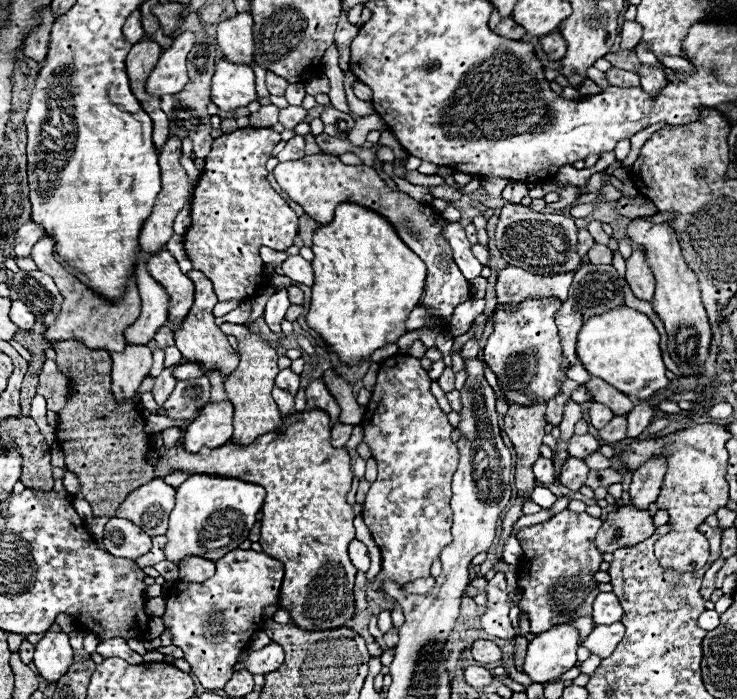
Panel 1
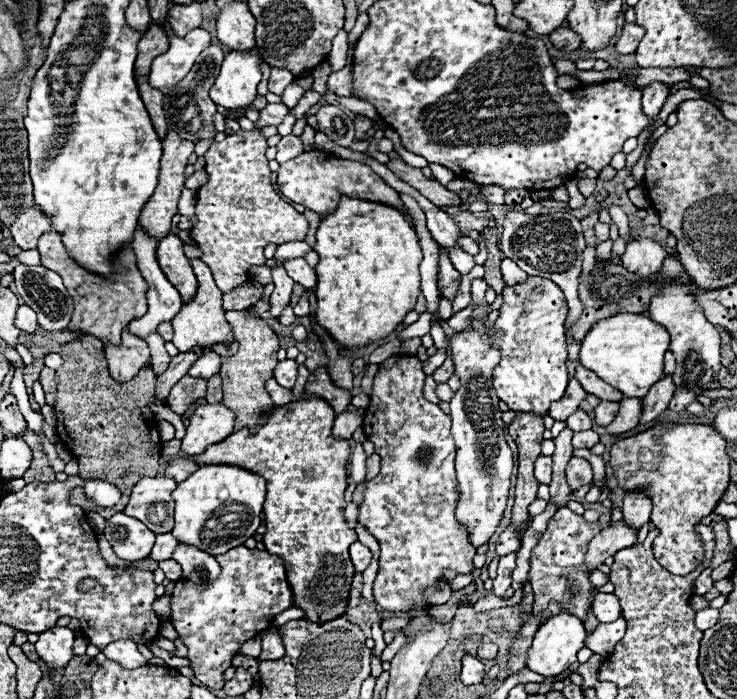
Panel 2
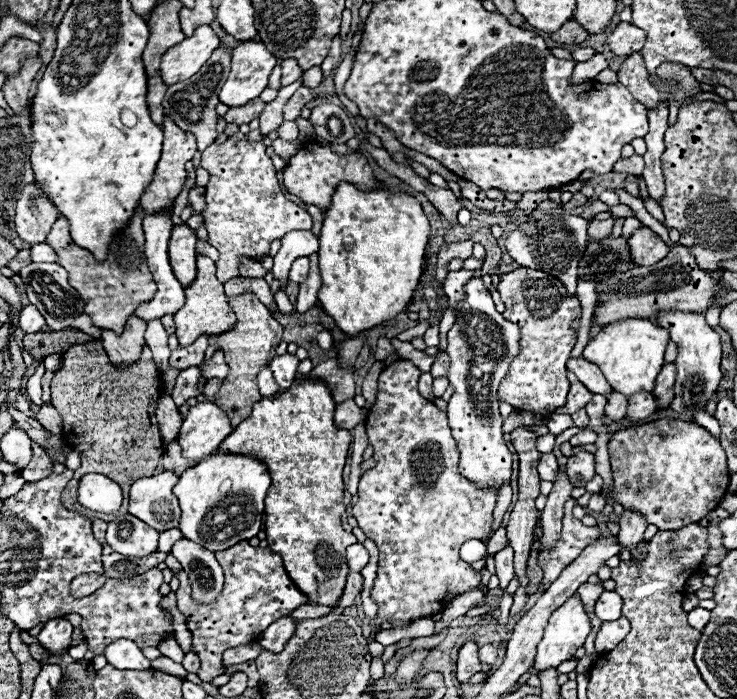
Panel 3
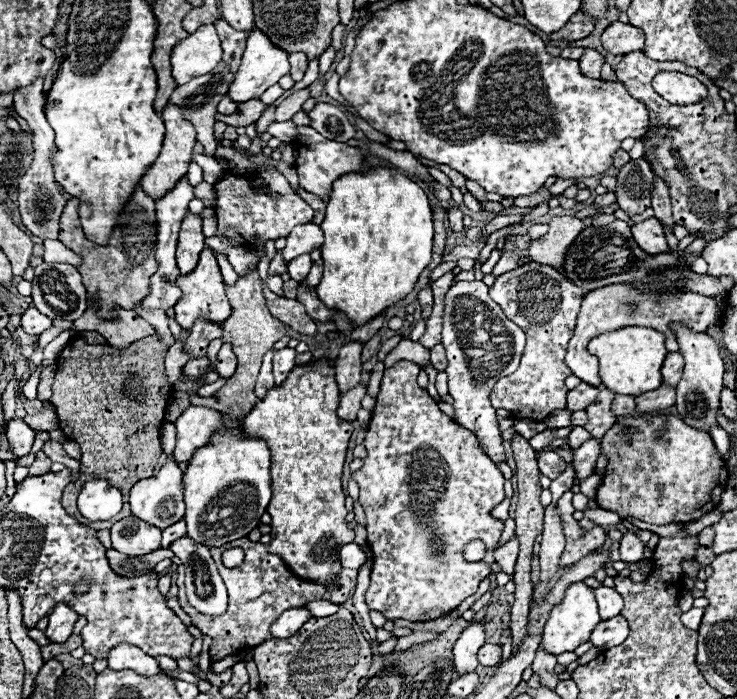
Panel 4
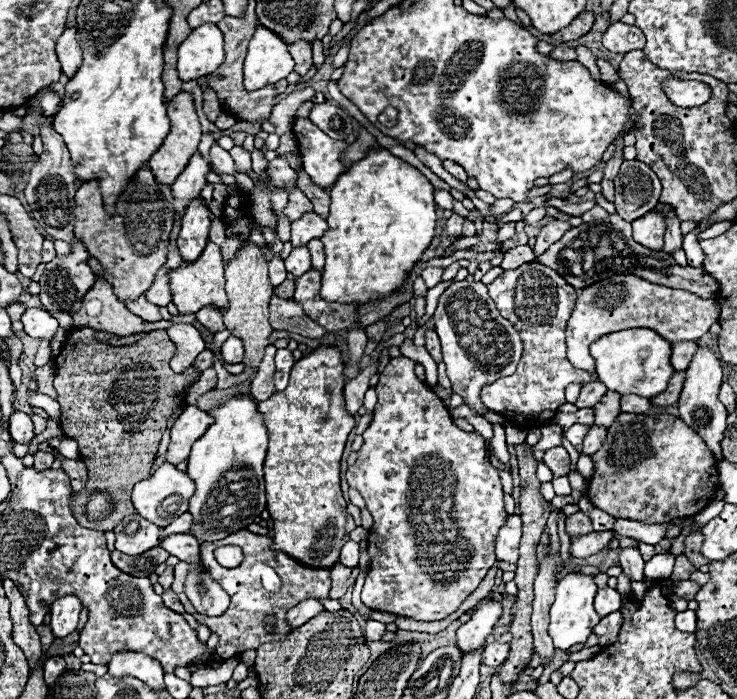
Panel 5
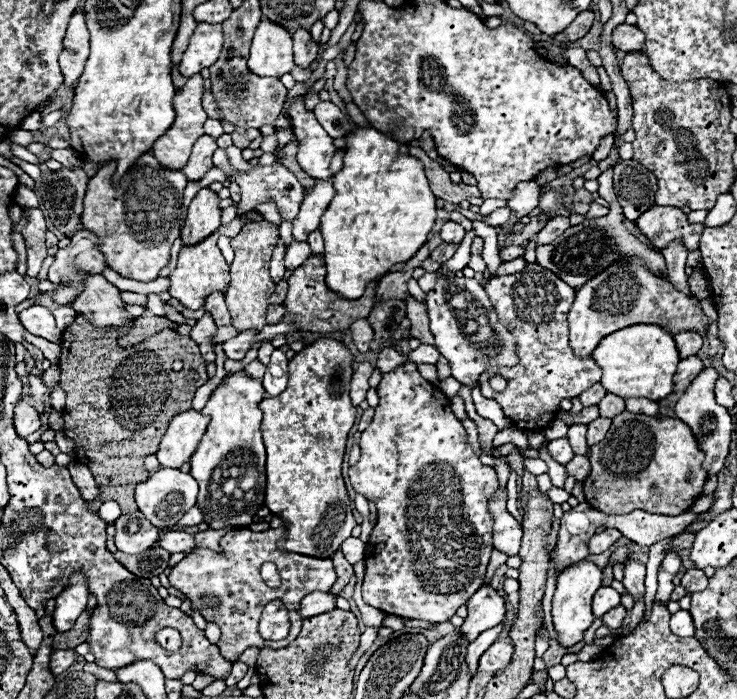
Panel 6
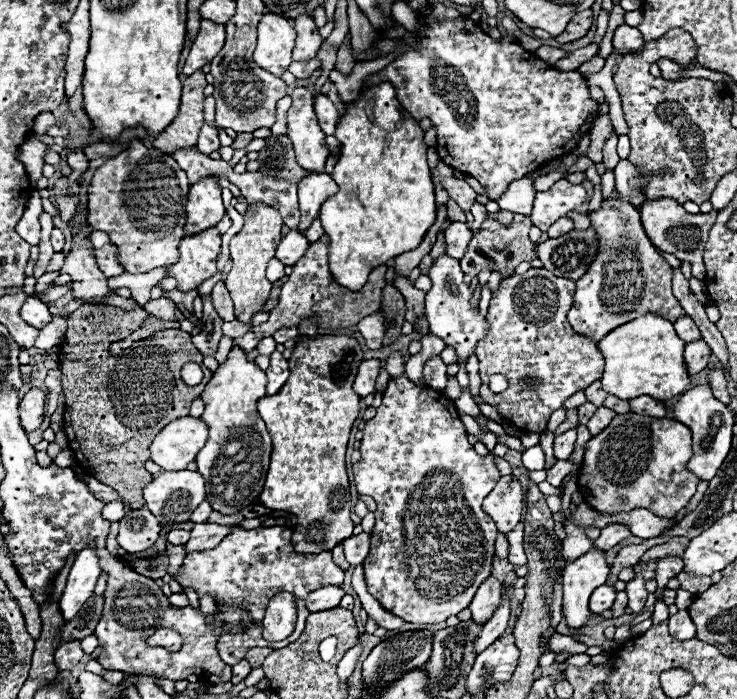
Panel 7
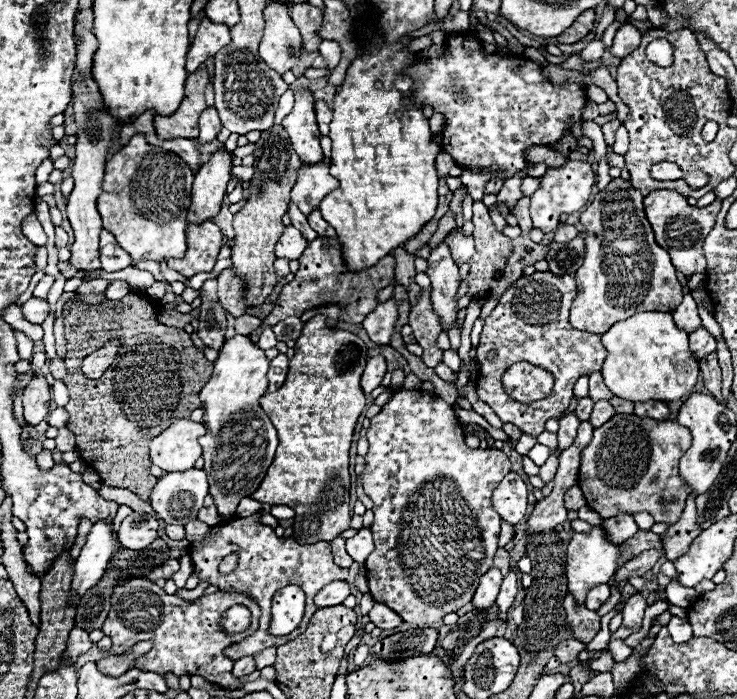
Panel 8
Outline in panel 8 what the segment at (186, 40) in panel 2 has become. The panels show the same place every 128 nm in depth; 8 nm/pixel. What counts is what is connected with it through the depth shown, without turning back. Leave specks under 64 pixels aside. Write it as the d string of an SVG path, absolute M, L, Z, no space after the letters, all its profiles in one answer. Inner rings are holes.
M202 18L186 58L186 70L194 72L208 56L214 56L228 42L230 42L230 28L226 24L214 24L208 18Z

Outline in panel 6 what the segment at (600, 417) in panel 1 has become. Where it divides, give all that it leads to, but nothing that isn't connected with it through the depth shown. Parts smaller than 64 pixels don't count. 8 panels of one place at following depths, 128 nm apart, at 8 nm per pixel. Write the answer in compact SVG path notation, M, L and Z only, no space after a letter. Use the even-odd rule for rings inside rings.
M626 398L626 410L628 412L640 412L646 416L656 416L658 414L658 402L648 400L648 398Z

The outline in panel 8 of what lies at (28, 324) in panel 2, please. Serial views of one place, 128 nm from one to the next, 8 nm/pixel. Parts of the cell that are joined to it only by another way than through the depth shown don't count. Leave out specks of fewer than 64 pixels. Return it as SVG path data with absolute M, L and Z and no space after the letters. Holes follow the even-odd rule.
M30 298L30 300L22 306L22 312L24 312L24 318L28 318L30 322L42 324L44 318L48 316L48 312L50 312L50 306L48 306L48 302L42 300L42 298Z

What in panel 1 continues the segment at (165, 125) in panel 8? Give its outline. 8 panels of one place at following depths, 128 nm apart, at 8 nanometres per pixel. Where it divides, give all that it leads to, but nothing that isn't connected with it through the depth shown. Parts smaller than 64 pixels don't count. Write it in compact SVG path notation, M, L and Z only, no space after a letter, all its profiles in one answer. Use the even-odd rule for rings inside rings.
M170 136L168 142L164 144L164 148L160 150L160 168L162 168L162 190L156 198L156 204L152 208L152 214L146 218L142 232L140 232L140 248L146 254L154 254L158 250L162 250L162 246L166 246L166 242L170 240L170 236L174 234L172 224L176 214L186 206L186 202L192 196L194 186L190 184L184 168L180 166L180 156L182 156L182 140L178 136Z

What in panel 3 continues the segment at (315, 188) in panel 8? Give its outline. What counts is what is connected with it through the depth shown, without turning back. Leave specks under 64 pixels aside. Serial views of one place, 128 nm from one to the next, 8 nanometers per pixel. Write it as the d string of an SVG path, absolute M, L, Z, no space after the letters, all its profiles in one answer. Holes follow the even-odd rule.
M294 230L282 238L282 248L274 256L274 268L272 268L274 278L282 280L280 286L282 290L286 288L288 270L292 262L300 256L310 256L314 252L318 252L318 236L314 236L310 230Z

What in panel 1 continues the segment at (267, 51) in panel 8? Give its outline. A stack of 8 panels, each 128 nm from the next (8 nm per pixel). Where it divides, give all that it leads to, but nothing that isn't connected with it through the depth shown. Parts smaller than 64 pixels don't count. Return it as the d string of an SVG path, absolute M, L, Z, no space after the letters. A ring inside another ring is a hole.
M222 58L212 78L212 102L220 110L236 110L258 100L254 72L248 64L234 64Z

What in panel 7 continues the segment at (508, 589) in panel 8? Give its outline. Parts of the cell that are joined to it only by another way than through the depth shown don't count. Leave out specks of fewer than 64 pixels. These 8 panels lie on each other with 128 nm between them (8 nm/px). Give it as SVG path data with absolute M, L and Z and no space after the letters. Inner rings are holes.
M504 588L500 606L496 608L494 616L484 624L484 630L480 632L480 638L476 638L476 646L474 646L476 652L488 648L494 640L498 640L504 634L504 630L508 626L508 616L510 616L510 598L508 598L508 590Z

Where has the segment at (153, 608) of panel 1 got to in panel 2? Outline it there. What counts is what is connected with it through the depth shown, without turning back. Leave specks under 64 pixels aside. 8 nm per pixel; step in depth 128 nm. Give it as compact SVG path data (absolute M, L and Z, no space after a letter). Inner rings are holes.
M160 596L160 598L156 598L156 602L154 602L154 612L156 612L160 618L170 618L170 616L172 616L170 596Z

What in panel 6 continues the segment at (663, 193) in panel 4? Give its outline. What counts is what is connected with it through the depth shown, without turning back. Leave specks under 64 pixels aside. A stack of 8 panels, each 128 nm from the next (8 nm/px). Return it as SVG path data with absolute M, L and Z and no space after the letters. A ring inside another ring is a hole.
M672 242L668 248L662 250L662 256L666 258L668 280L674 284L674 288L678 292L694 298L694 294L690 292L690 286L688 286L688 276L684 272L684 268L686 268L686 256L688 256L688 252L684 250L684 244L682 242Z

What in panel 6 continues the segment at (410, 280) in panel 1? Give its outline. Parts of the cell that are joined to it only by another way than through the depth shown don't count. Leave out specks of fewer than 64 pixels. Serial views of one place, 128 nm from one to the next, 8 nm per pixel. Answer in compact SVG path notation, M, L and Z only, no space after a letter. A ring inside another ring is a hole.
M356 126L350 134L346 134L344 168L332 176L336 196L332 198L320 222L326 246L326 284L344 298L360 298L360 294L364 294L364 286L370 280L378 280L388 274L392 264L410 260L420 250L420 246L426 244L426 238L434 226L436 196L428 188L424 164L418 158L412 158L408 148L408 144L394 140L390 134L378 132L372 126Z

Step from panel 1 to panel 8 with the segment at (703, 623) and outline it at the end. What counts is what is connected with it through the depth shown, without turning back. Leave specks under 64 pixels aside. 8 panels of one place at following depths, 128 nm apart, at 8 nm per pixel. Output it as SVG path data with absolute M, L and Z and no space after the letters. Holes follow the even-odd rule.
M672 616L672 620L668 622L666 628L668 628L672 640L678 642L678 644L688 642L688 640L692 638L692 626L690 626L686 620L680 620L680 618L676 618L676 616Z

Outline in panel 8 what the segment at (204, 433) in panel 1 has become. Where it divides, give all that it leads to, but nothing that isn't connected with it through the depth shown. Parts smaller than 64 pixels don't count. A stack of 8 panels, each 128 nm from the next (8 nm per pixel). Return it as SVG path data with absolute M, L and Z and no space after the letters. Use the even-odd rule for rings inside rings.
M176 420L162 434L150 442L150 460L154 466L166 472L184 472L194 468L194 462L202 456L198 438L204 434L204 426L192 420Z

